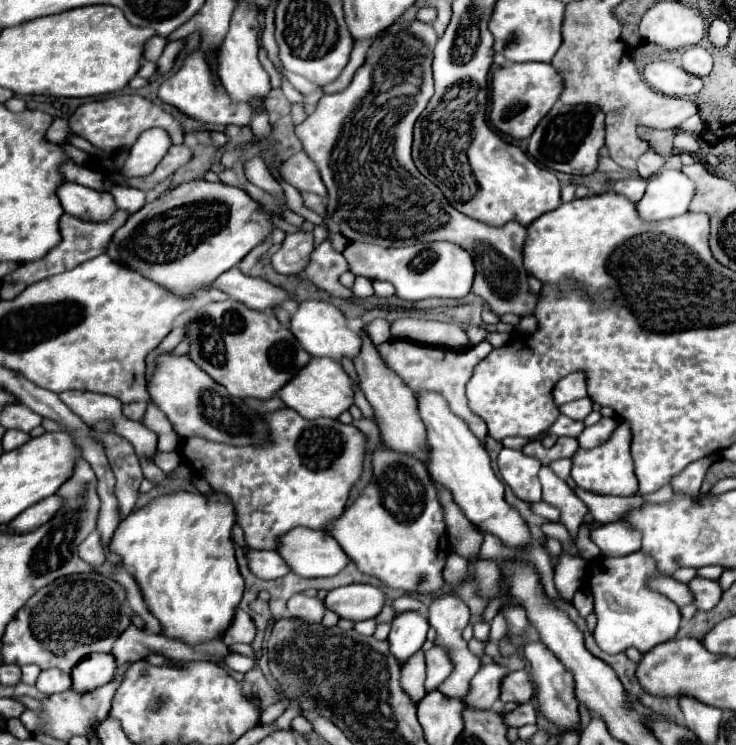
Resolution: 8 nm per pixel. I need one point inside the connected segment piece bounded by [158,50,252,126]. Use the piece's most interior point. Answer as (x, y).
(193, 89)

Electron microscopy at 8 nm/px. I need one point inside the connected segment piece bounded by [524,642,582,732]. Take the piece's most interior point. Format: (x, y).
(554, 688)

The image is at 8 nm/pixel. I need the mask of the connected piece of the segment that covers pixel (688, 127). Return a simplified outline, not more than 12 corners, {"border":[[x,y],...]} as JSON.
{"border":[[690,116],[678,128],[684,132],[700,134],[706,126],[698,116]]}

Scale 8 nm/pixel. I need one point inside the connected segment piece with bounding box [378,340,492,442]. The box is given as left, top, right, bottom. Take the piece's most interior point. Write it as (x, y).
(435, 368)

